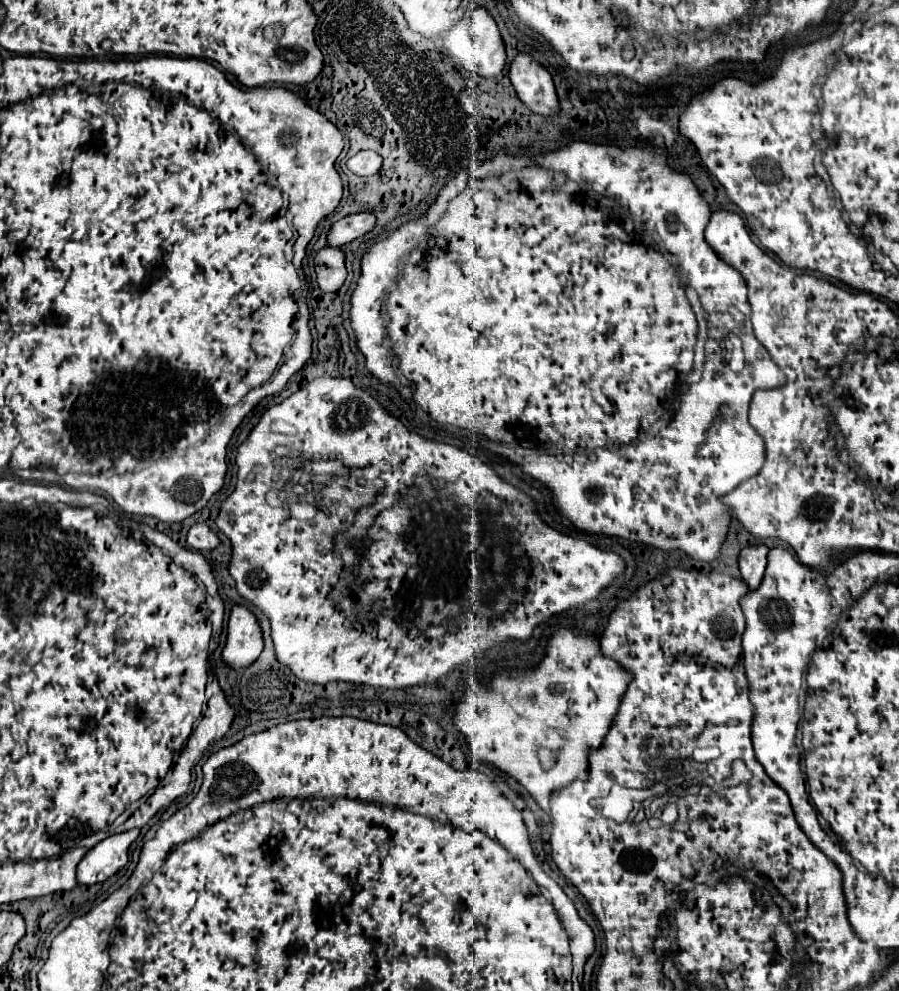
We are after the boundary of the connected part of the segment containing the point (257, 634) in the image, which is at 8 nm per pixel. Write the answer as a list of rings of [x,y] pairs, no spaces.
[[[233,605],[229,617],[227,643],[223,647],[223,661],[229,667],[243,669],[251,665],[263,651],[263,631],[257,617],[243,605]]]

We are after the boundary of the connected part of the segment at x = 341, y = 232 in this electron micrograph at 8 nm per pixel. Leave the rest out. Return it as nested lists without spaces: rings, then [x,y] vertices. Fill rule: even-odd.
[[[355,213],[355,215],[347,215],[339,221],[335,221],[327,233],[327,243],[331,247],[341,247],[361,235],[365,235],[367,231],[371,231],[375,227],[375,215],[373,213]]]

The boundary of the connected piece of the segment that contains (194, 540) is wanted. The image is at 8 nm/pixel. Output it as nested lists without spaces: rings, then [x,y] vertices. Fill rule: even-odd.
[[[195,523],[187,533],[187,545],[189,547],[211,547],[211,545],[221,545],[221,539],[217,537],[217,533],[211,531],[207,523]]]

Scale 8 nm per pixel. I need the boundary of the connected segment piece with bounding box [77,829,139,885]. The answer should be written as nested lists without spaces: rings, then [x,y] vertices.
[[[139,829],[111,835],[97,843],[79,863],[77,867],[77,879],[81,885],[95,885],[103,883],[109,877],[113,877],[129,859],[127,851],[129,845],[137,839]]]

